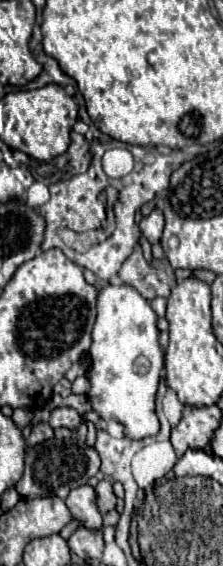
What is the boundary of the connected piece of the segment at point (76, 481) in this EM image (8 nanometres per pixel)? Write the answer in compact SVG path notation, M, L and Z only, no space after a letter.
M74 437L60 443L56 439L50 439L26 451L26 469L22 479L16 483L16 491L26 499L46 497L46 495L64 497L64 493L68 493L70 489L88 483L88 479L94 477L98 469L100 469L100 455L94 447Z

